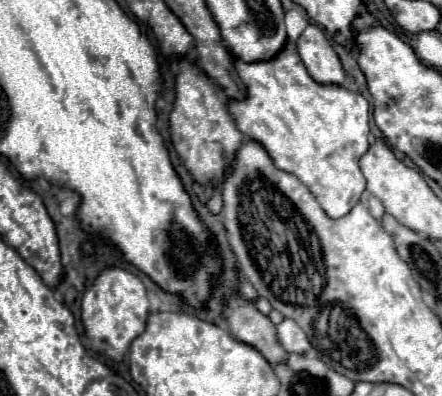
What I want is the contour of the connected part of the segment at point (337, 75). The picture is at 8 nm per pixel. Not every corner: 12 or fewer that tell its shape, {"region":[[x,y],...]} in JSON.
{"region":[[318,25],[300,35],[298,55],[312,79],[340,85],[342,63]]}

